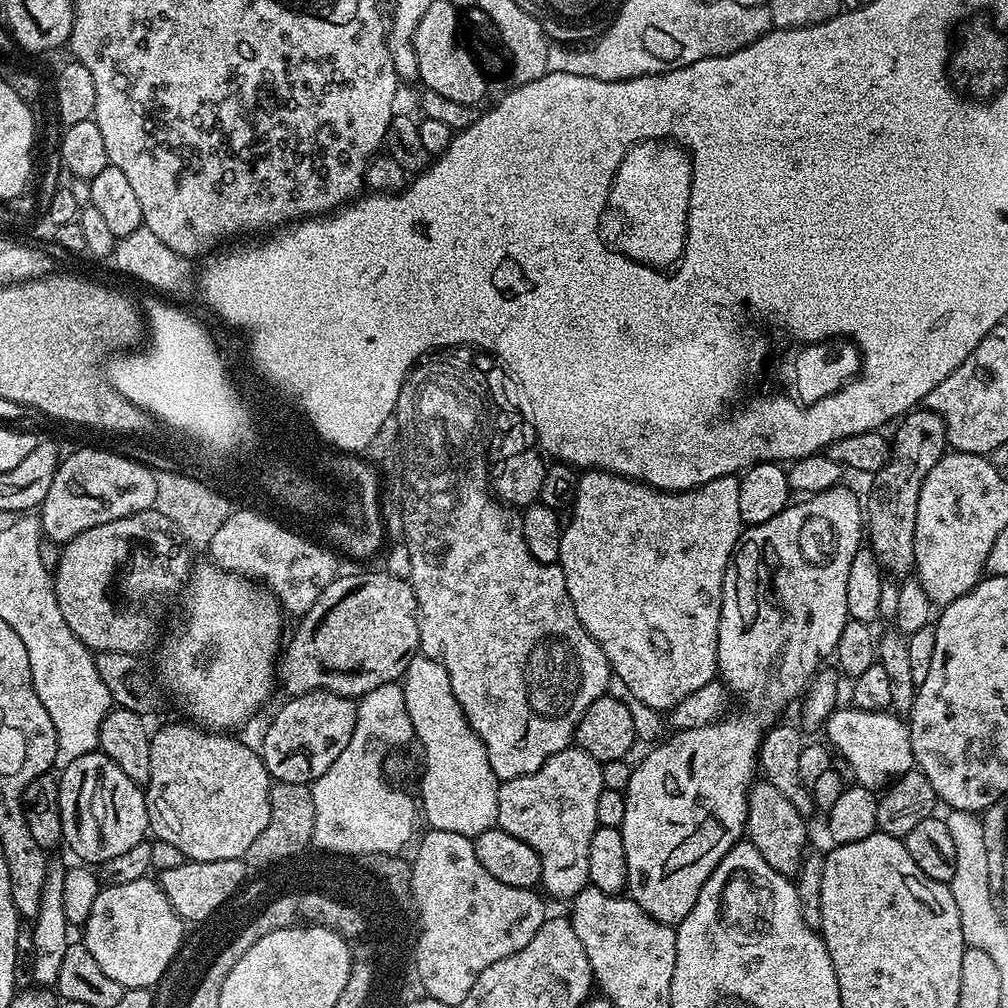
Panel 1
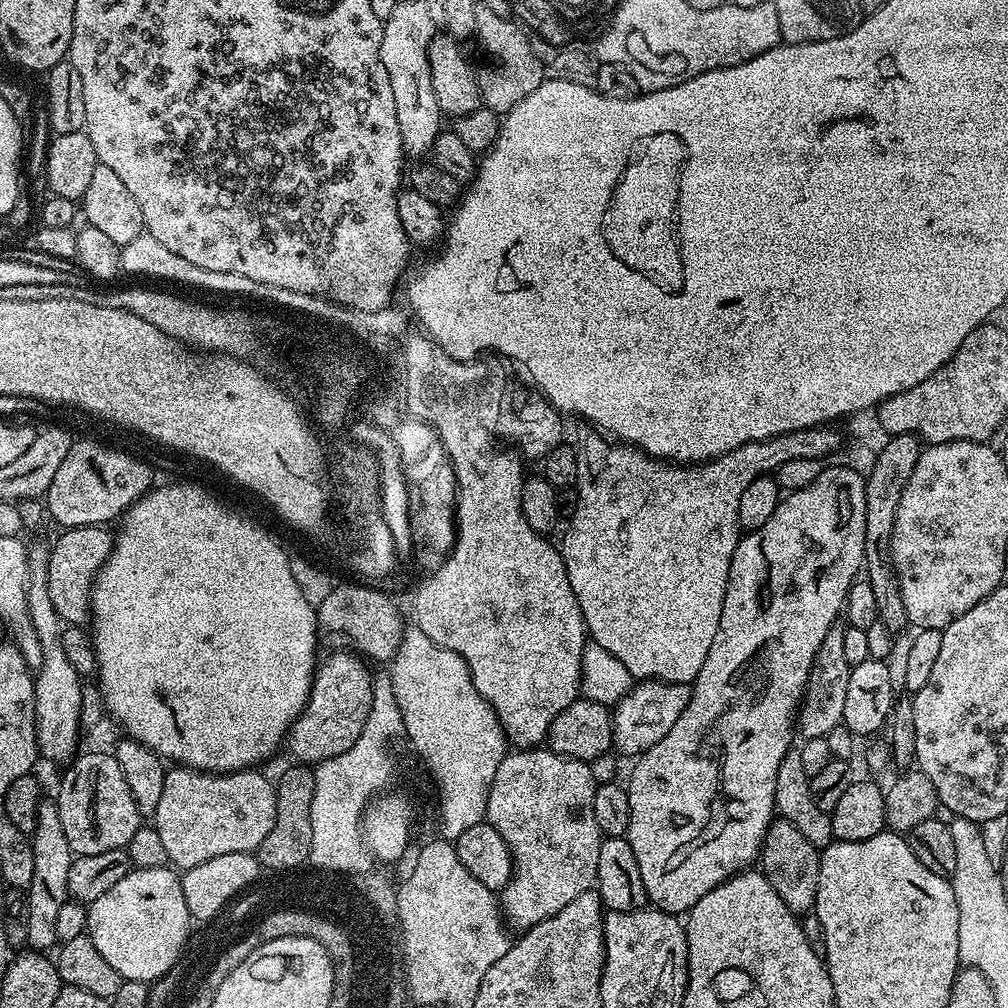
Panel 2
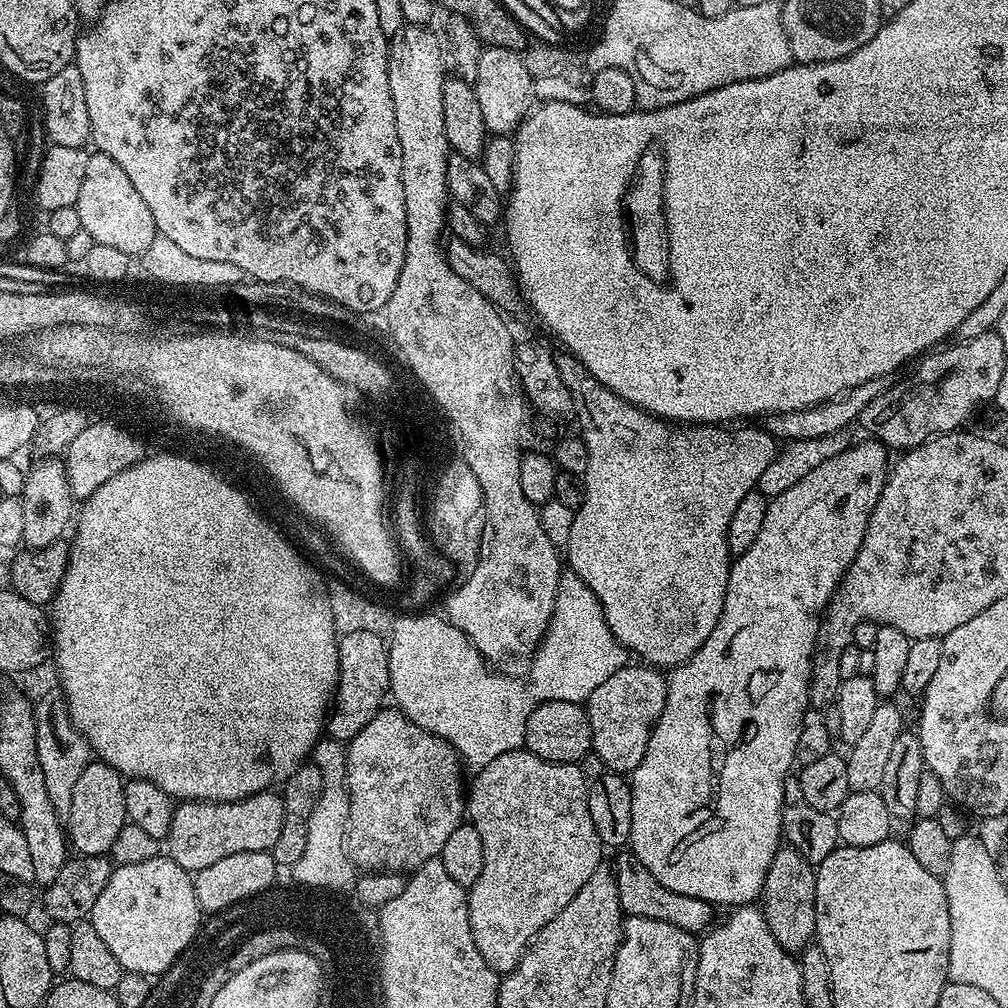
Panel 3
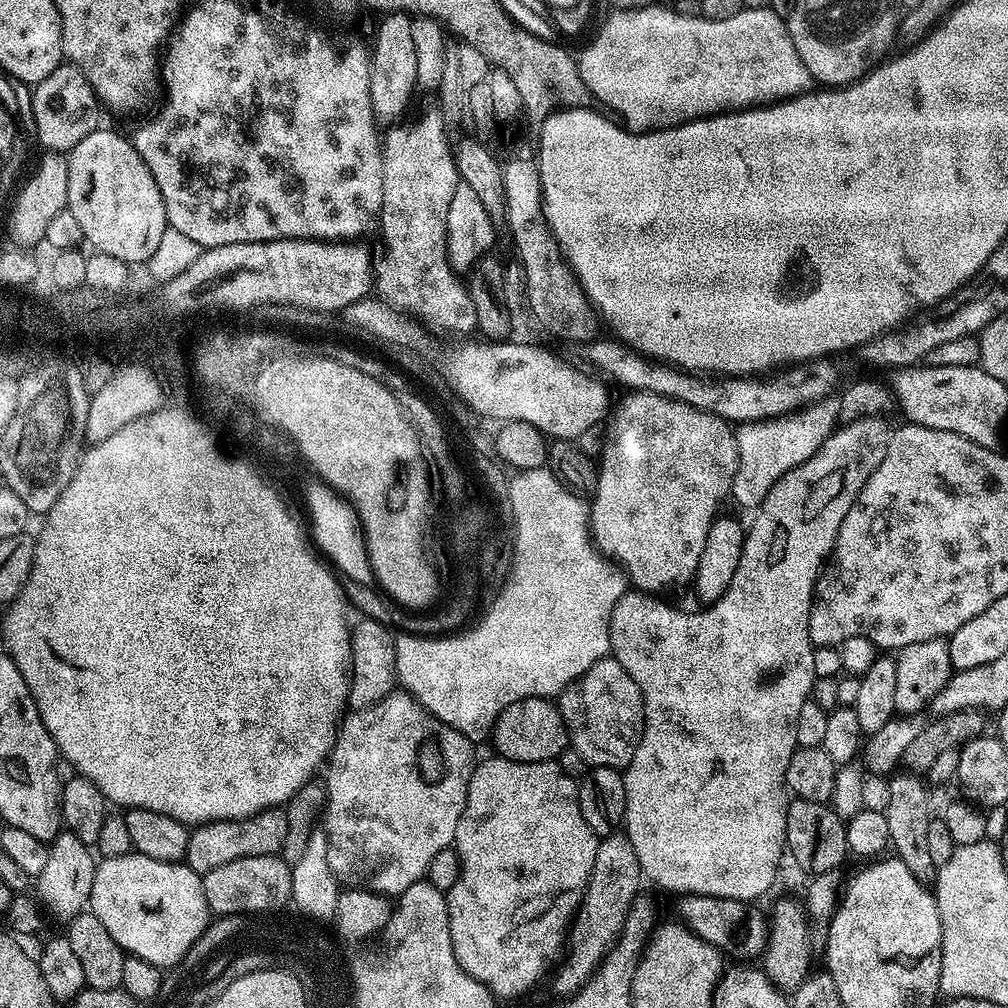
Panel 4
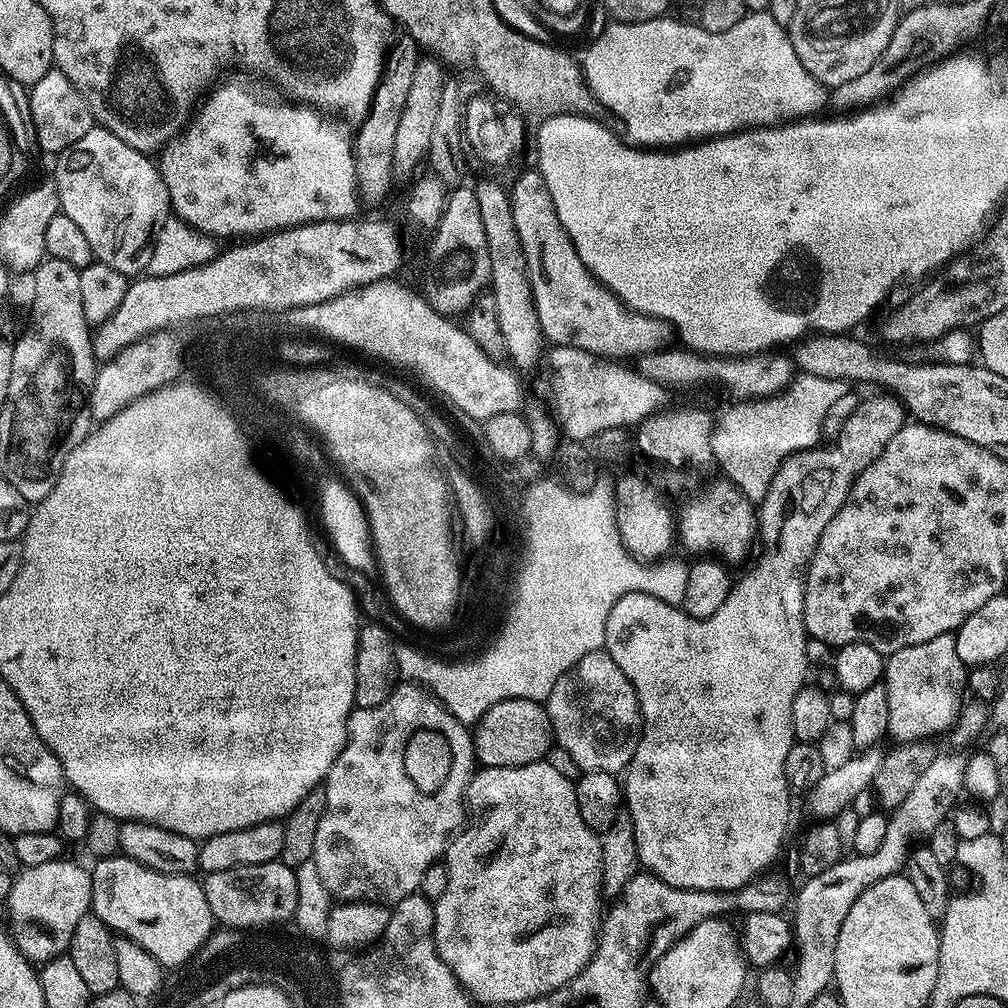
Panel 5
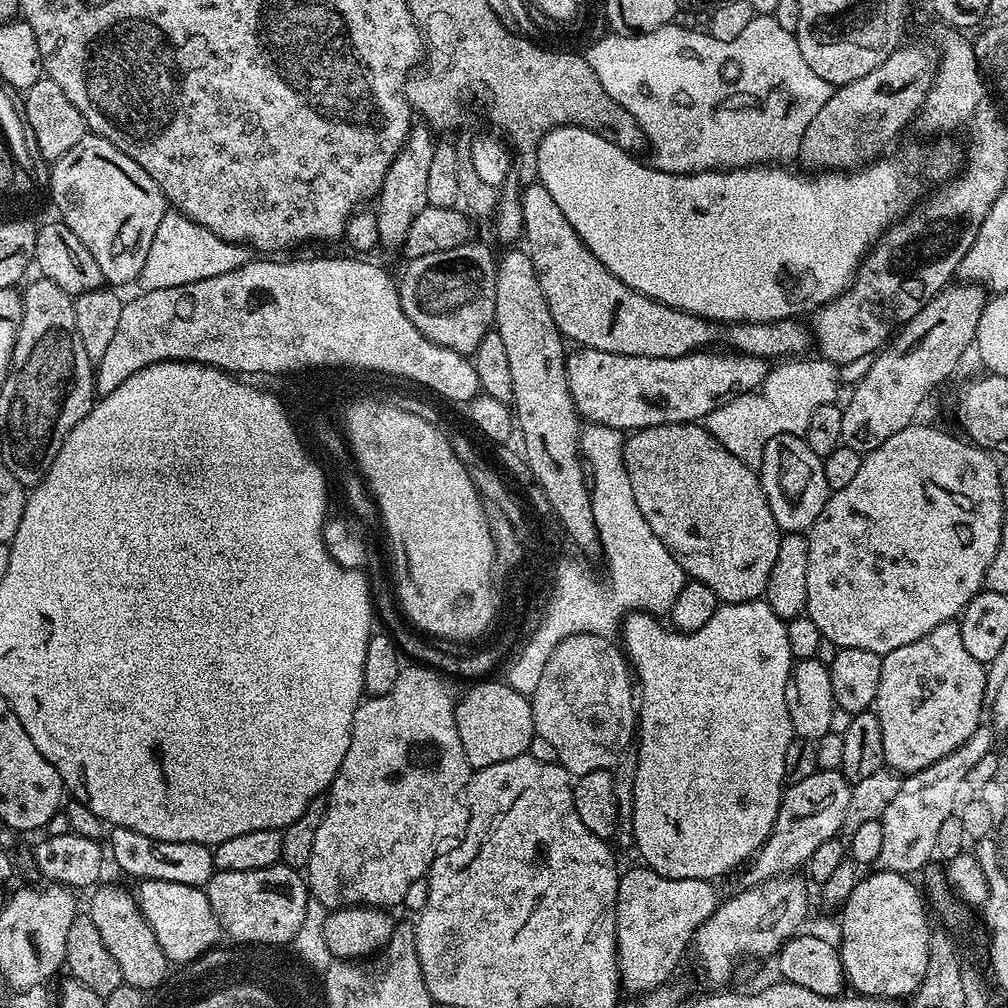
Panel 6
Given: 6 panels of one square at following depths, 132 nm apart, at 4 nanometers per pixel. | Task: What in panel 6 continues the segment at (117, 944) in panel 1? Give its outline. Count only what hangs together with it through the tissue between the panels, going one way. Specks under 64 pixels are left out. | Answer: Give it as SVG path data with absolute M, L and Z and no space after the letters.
M157 880L139 881L138 887L140 887L138 899L142 914L146 922L150 922L158 938L158 946L162 946L169 961L176 963L177 960L183 966L188 966L219 945L220 920L214 914L204 888L182 886L182 882L158 882Z

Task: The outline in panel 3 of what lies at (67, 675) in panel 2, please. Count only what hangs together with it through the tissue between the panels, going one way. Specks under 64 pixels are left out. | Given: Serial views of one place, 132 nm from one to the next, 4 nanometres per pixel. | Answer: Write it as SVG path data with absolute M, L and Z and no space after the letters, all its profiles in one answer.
M56 691L46 695L39 703L35 703L33 712L35 749L38 750L38 760L45 775L46 794L49 795L58 818L61 822L66 822L70 816L75 783L78 782L85 766L91 761L92 751L88 740L73 723L68 712L67 701L61 693Z

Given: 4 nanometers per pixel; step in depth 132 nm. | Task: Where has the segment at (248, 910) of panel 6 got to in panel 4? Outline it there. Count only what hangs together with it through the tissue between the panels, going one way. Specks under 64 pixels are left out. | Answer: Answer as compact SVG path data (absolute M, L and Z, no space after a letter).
M259 856L258 858L234 858L226 866L217 866L204 877L206 900L211 913L217 915L239 915L240 908L274 908L285 896L294 896L292 869L284 857Z

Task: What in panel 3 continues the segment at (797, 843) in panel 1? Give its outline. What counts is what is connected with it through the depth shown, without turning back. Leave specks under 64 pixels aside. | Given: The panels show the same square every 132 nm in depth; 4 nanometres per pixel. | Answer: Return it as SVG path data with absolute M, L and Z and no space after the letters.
M782 846L766 870L762 893L762 911L770 926L770 934L778 938L785 950L799 954L813 943L816 935L816 868L798 850Z

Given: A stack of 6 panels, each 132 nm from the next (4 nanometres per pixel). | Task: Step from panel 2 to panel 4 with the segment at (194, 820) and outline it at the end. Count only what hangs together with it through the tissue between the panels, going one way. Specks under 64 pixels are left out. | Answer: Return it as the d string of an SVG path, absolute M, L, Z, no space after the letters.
M267 808L241 820L212 820L208 824L195 825L188 833L183 863L203 877L217 866L226 866L226 862L234 862L234 858L275 856L279 853L282 842L286 842L284 808Z

